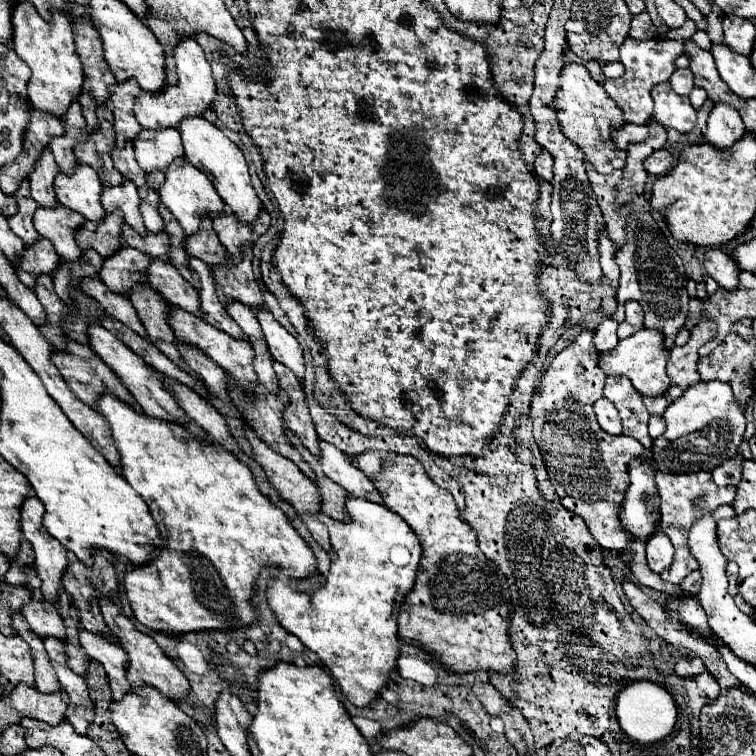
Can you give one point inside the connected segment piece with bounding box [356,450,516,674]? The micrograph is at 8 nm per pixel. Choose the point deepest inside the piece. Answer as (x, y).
(459, 609)

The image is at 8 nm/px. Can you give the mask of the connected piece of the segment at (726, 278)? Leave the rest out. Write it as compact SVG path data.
M708 250L704 254L704 268L722 288L726 288L726 290L736 290L738 288L740 268L728 254Z

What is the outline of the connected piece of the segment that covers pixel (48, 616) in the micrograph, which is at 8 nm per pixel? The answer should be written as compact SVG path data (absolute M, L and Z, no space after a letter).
M32 600L28 608L22 610L22 616L28 620L32 632L40 638L58 638L66 642L66 628L56 606L44 600Z

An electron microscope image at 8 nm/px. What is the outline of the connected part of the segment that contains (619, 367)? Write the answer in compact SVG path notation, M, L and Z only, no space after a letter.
M640 330L632 334L630 338L624 338L618 342L618 346L610 352L600 354L600 368L604 374L620 374L632 380L632 386L642 394L642 396L664 396L668 388L672 386L668 374L666 374L666 362L670 358L670 350L666 350L664 336L658 330Z

